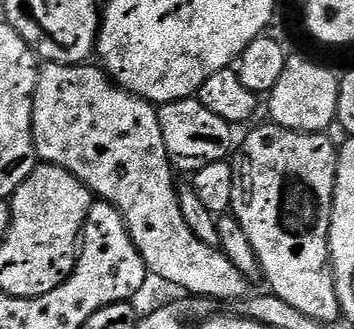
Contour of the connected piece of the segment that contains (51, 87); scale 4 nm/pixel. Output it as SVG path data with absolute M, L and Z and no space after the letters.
M46 62L38 69L37 87L33 93L33 146L37 150L38 159L42 163L58 166L67 172L71 172L71 176L78 178L88 190L93 191L100 201L109 202L118 210L125 221L129 239L133 241L135 248L139 248L139 256L145 261L145 269L152 277L154 274L155 277L162 278L163 281L170 282L171 285L178 286L181 290L190 290L188 292L190 295L211 298L218 303L232 304L244 299L250 293L250 279L241 274L239 268L235 268L235 264L231 264L231 260L227 260L224 249L203 244L203 240L199 240L199 236L195 236L195 232L191 232L191 228L187 228L187 220L183 220L183 211L179 208L179 196L177 195L178 183L173 182L175 171L172 162L169 160L167 144L163 140L163 128L159 128L157 112L158 107L154 103L148 102L145 98L139 97L138 94L133 94L125 87L117 85L100 65L60 66L54 62Z

